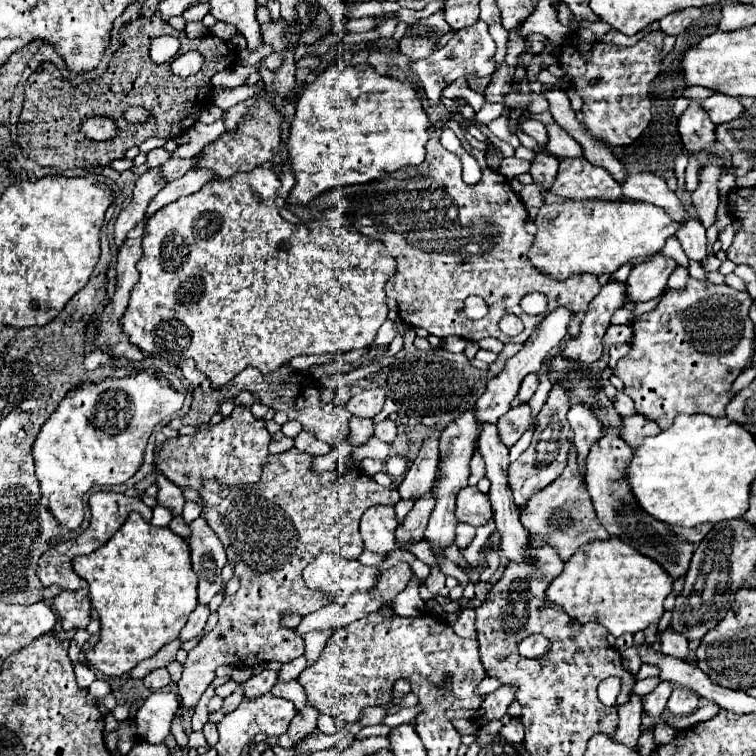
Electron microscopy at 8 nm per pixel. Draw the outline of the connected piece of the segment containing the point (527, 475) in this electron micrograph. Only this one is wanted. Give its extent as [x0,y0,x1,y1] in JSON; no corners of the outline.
[508,386,572,506]

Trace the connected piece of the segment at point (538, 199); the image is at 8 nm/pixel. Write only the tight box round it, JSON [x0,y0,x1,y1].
[520,182,544,208]

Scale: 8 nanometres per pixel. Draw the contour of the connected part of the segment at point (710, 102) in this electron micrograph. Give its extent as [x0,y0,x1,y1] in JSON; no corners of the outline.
[702,94,742,124]

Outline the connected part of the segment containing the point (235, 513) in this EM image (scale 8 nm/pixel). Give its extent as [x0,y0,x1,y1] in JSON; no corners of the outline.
[178,448,400,710]

